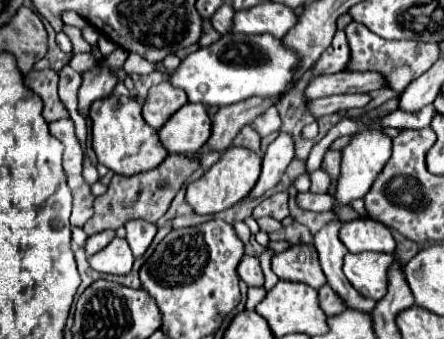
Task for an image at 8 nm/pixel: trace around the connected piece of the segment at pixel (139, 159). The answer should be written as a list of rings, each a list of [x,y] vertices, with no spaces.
[[[108,95],[104,99],[94,101],[90,107],[92,149],[98,157],[98,163],[106,165],[118,175],[136,175],[148,169],[156,169],[156,165],[160,165],[160,161],[168,157],[168,151],[162,147],[158,133],[144,125],[140,111],[142,107],[132,95]]]

